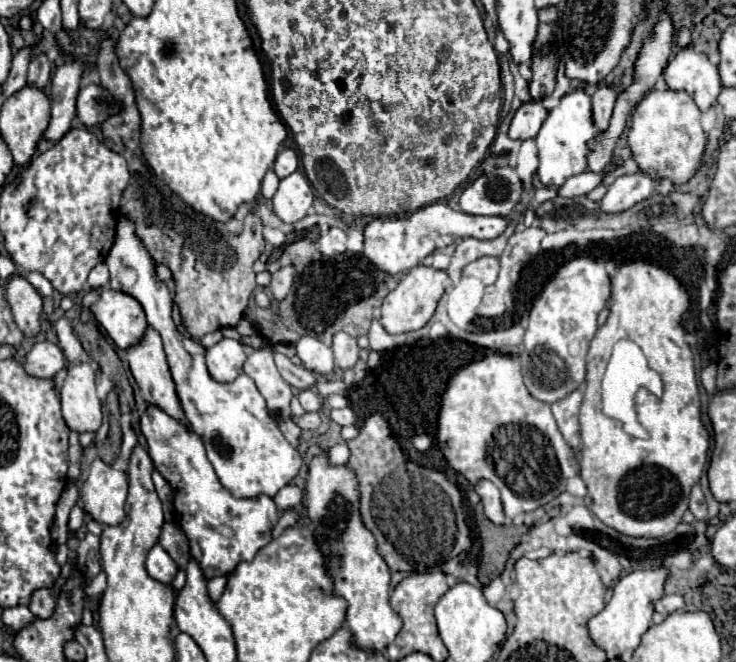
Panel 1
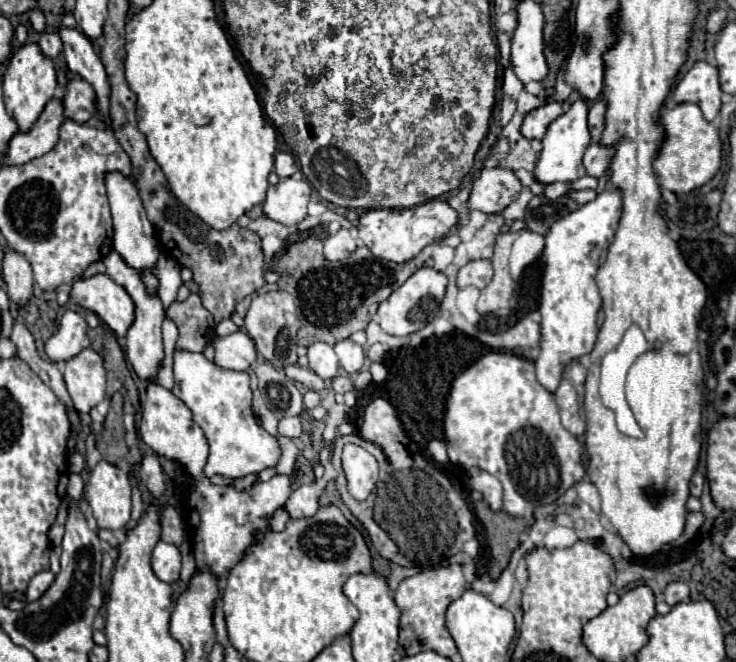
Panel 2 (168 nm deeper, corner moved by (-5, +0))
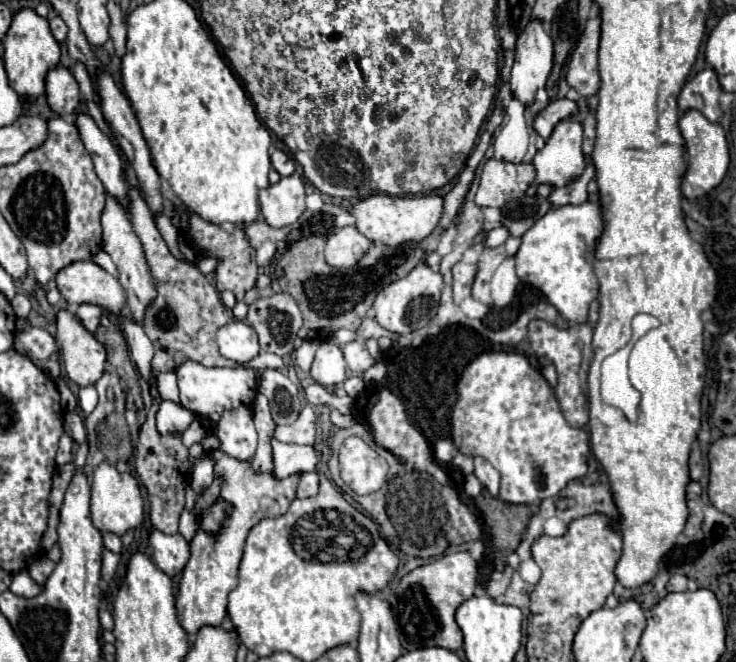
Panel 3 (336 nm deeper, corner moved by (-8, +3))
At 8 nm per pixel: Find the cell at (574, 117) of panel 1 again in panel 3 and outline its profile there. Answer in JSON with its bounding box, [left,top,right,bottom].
[536,119,586,187]

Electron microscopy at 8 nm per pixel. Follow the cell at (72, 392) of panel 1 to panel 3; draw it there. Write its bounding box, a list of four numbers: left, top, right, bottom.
[56,311,106,387]

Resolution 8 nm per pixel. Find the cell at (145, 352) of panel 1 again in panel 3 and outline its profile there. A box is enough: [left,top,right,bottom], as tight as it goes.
[102,195,158,323]

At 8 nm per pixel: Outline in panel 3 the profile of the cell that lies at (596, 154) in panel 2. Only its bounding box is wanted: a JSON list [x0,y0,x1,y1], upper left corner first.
[548,163,596,207]

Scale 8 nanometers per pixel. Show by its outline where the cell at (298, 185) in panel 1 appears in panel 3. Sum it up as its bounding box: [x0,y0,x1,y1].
[260,173,306,227]

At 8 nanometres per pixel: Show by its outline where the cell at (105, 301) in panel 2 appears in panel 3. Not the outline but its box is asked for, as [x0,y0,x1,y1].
[56,261,126,317]

